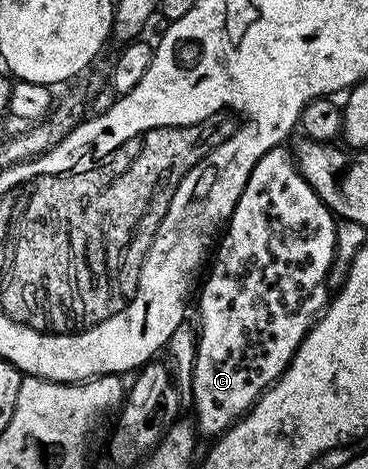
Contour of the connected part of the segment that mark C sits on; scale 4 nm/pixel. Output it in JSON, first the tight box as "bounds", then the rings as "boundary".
{"bounds":[190,148,336,440],"boundary":[[[276,148],[257,160],[231,213],[231,221],[218,239],[209,273],[202,279],[198,291],[199,326],[190,401],[195,404],[193,421],[202,437],[204,434],[207,440],[217,439],[250,413],[255,402],[285,372],[301,340],[305,340],[326,310],[329,294],[322,286],[328,281],[331,261],[335,259],[336,221],[331,209],[319,199],[295,165],[290,149]]]}

